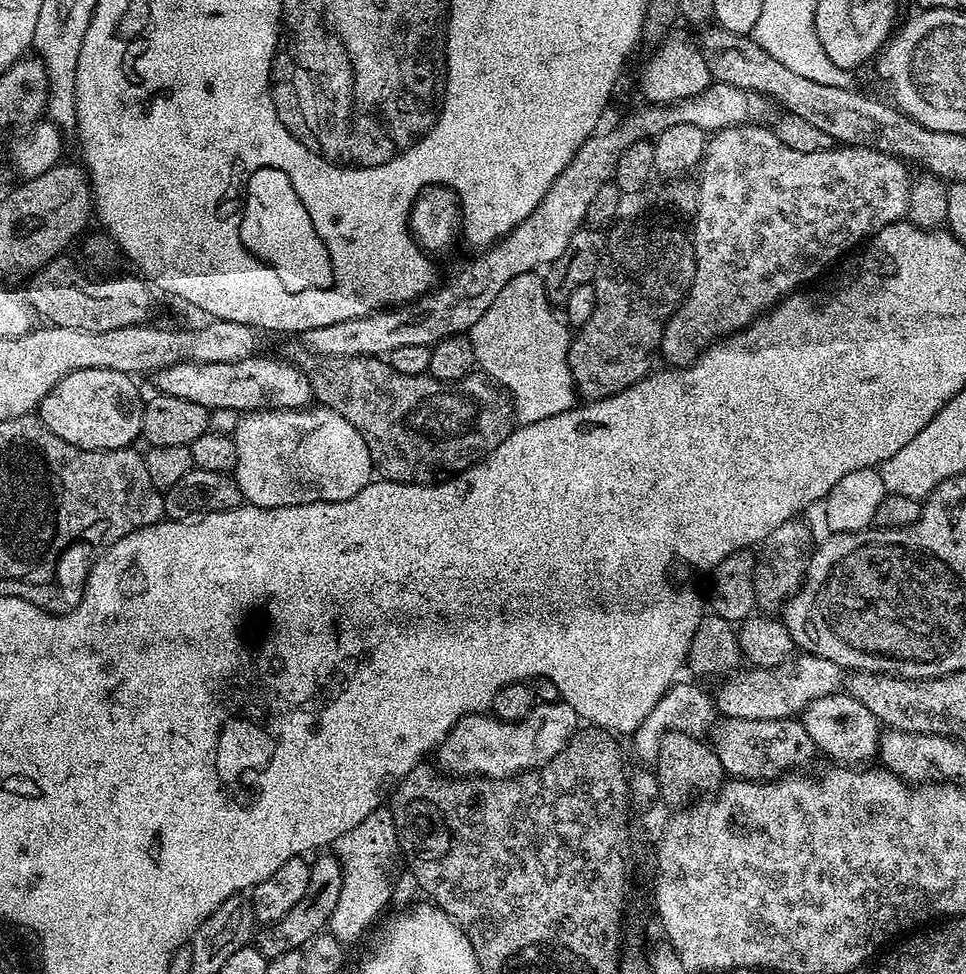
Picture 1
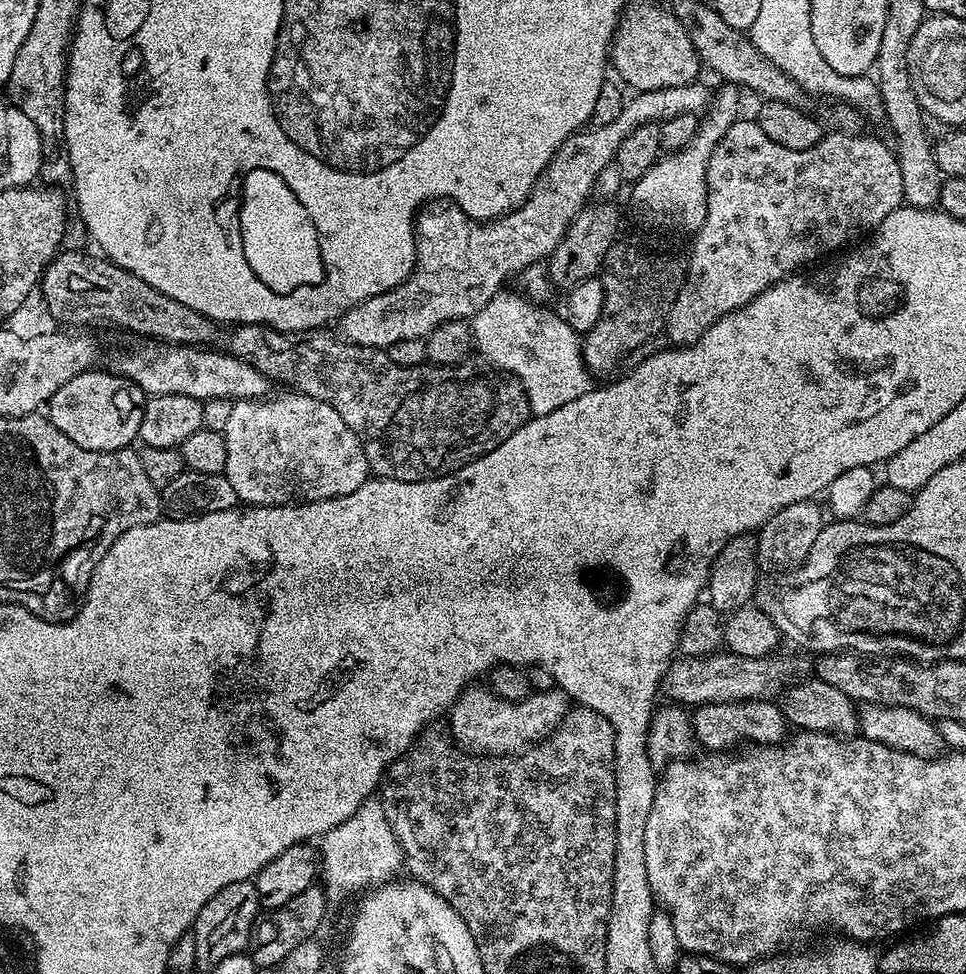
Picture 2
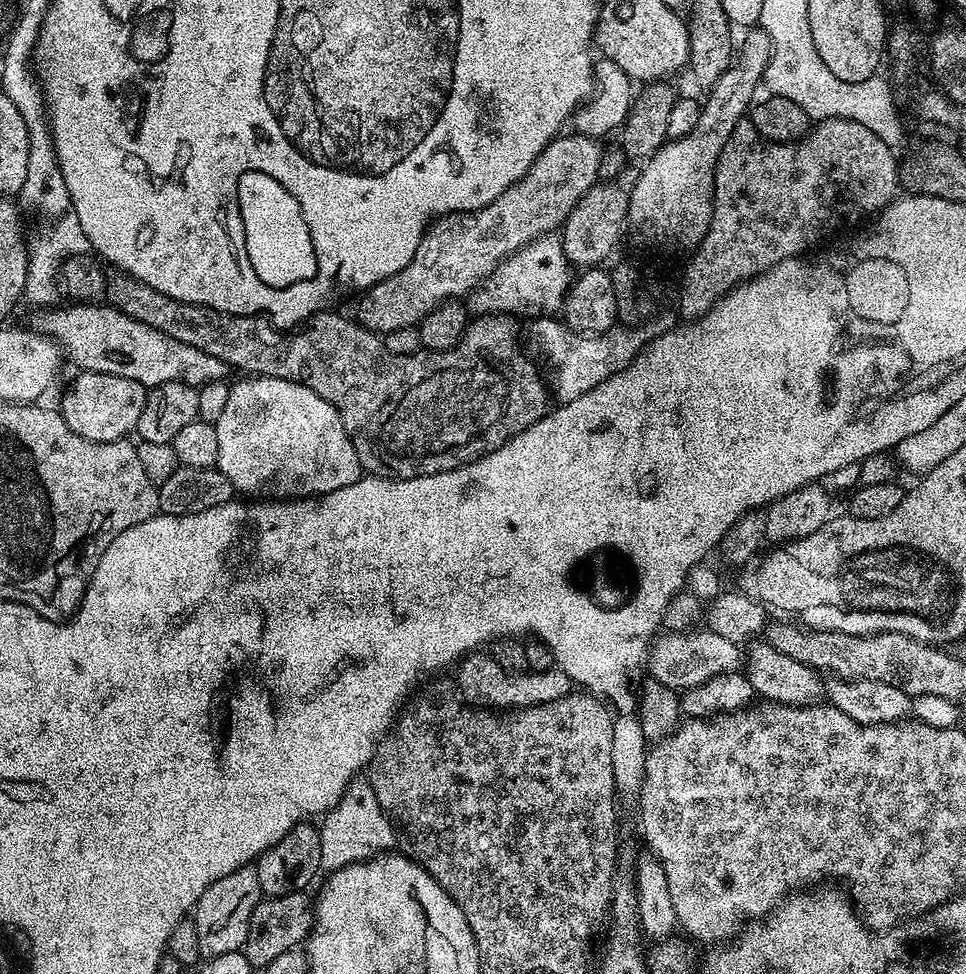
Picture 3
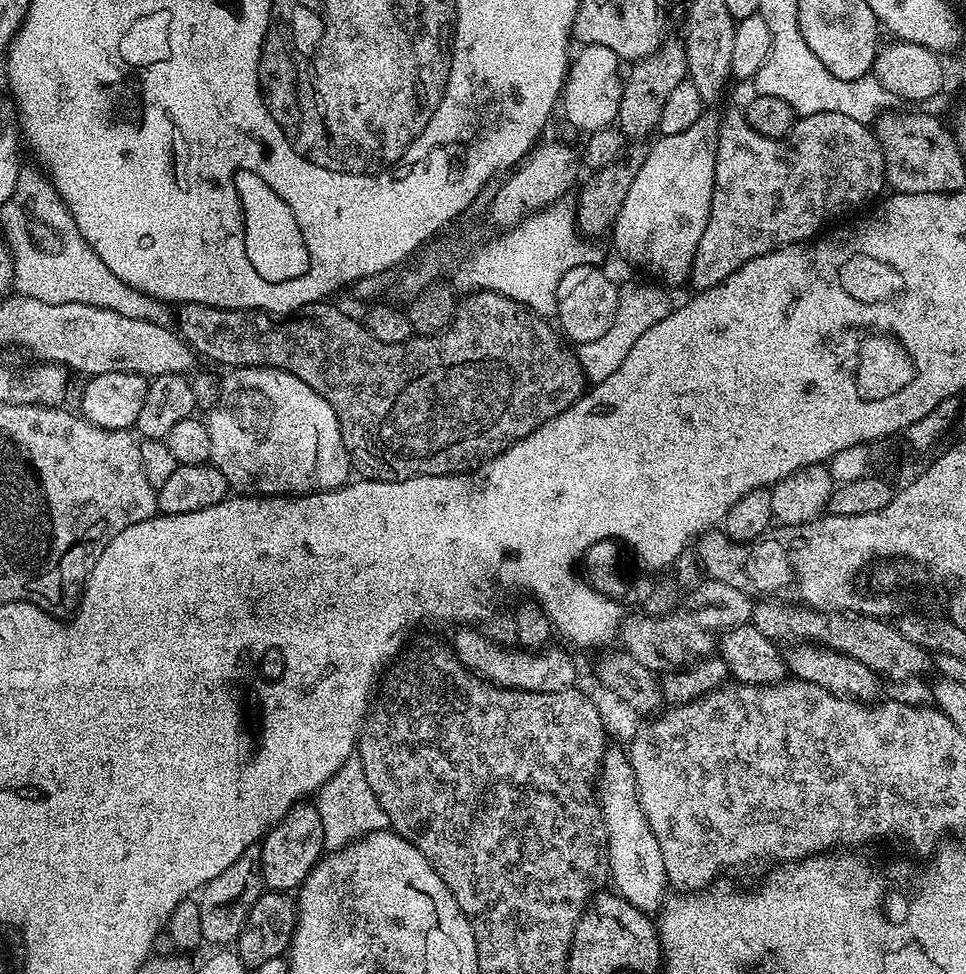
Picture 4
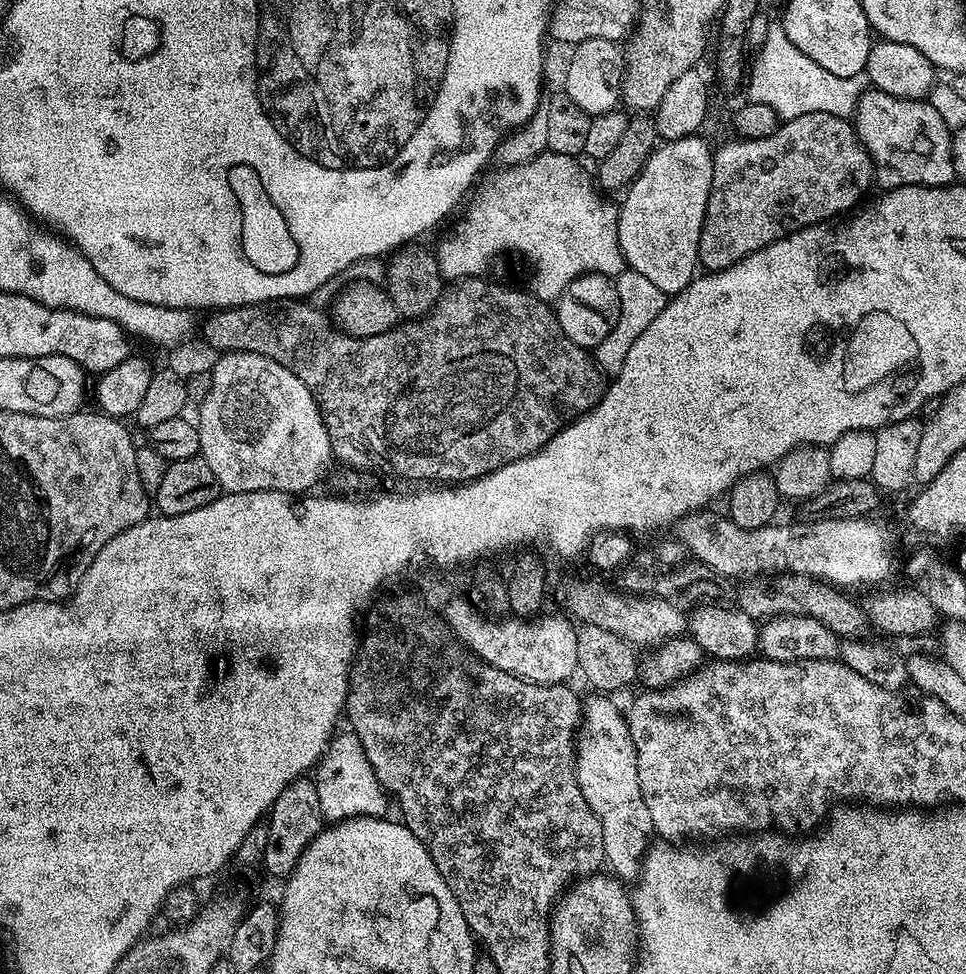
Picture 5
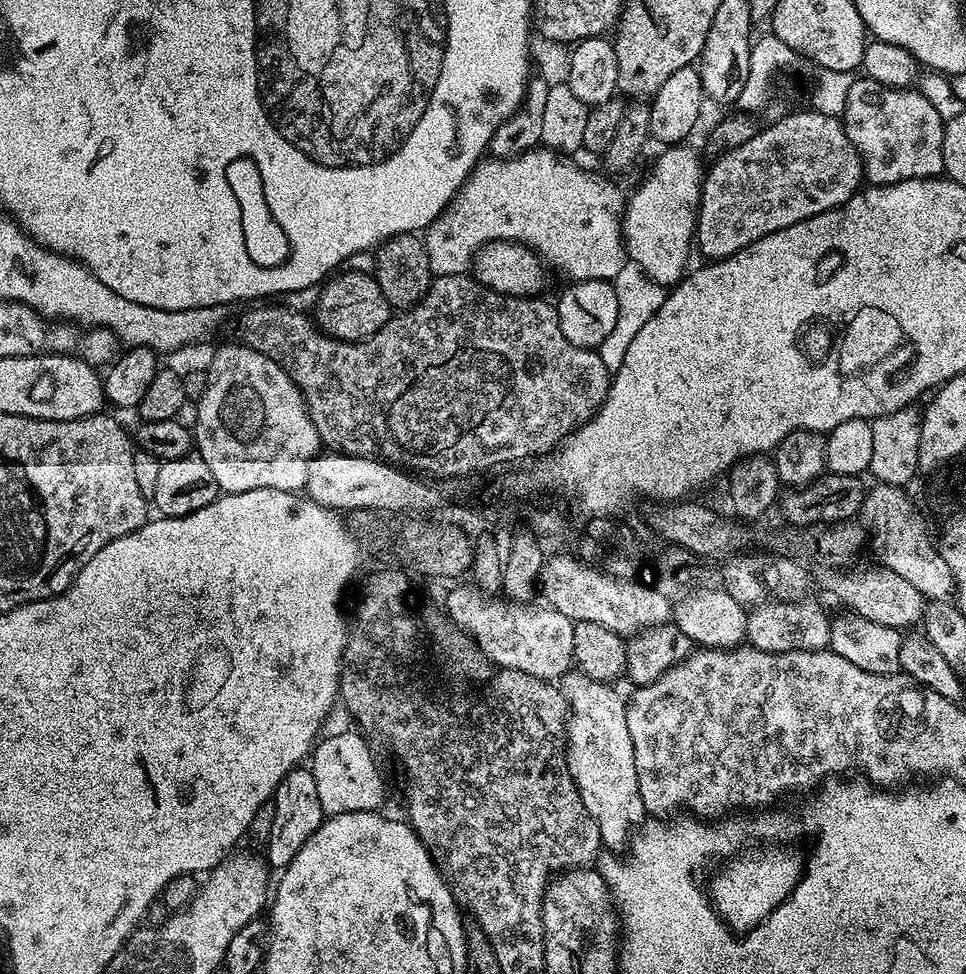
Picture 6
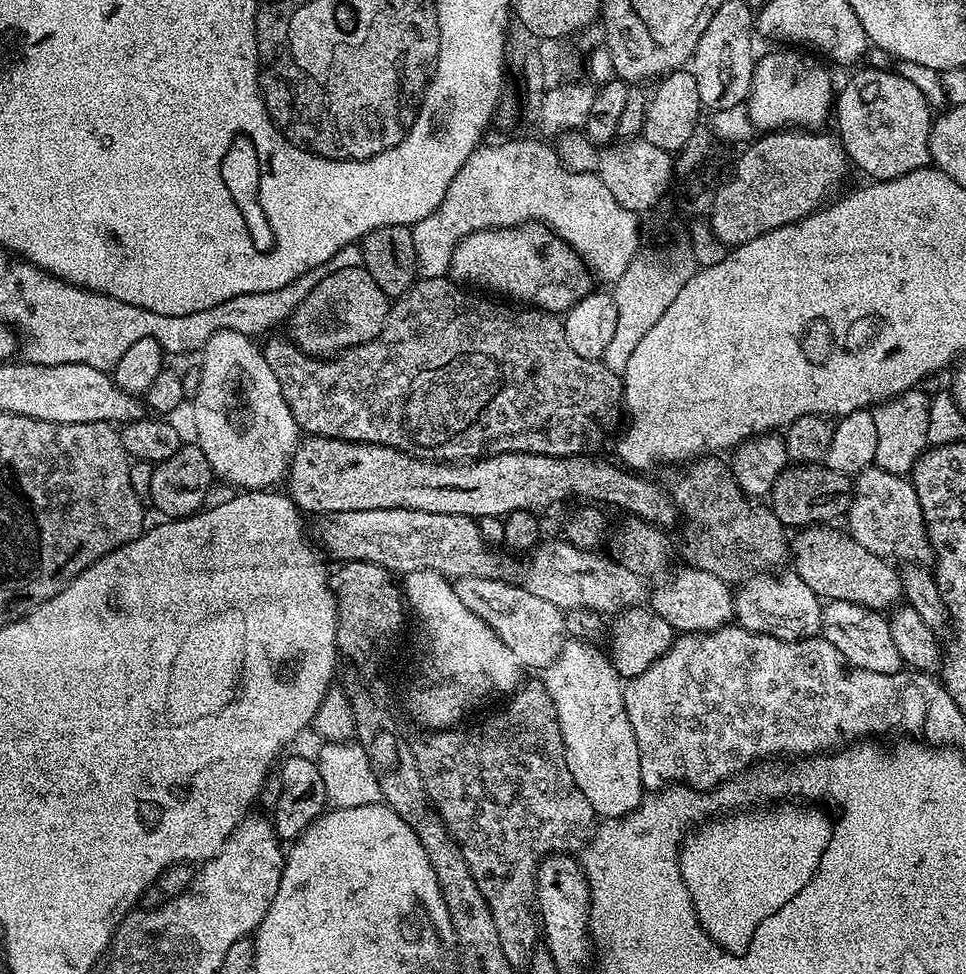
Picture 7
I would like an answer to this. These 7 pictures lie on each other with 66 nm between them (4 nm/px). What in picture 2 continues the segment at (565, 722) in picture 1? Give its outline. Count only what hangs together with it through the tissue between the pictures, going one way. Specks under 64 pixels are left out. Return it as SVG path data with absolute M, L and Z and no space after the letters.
M469 686L460 693L459 698L452 703L447 713L446 721L452 729L450 735L463 751L475 754L481 758L504 758L509 754L519 753L529 746L535 746L550 735L555 728L560 727L564 716L570 711L568 695L560 688L551 688L549 692L532 692L524 700L504 700L487 687Z

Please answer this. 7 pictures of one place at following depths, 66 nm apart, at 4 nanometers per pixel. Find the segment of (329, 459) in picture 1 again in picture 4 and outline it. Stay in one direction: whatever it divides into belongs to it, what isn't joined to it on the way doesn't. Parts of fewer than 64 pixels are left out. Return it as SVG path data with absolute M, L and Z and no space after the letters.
M253 366L251 368L234 368L221 379L221 396L217 400L215 408L207 413L206 423L210 434L210 454L211 463L219 472L228 479L229 485L236 490L247 490L252 494L304 494L313 487L312 475L316 472L316 459L320 456L320 447L329 448L332 451L332 468L338 475L344 476L348 472L348 456L350 450L342 442L340 433L340 423L326 398L319 396L302 378L294 374L285 372L283 368L265 368L263 366Z

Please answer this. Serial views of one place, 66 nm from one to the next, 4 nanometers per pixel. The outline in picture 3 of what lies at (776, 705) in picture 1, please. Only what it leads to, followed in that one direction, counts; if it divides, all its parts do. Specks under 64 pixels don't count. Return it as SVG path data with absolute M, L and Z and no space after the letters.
M700 628L685 633L666 632L659 635L651 645L646 668L650 670L651 679L668 689L683 692L717 677L737 673L741 666L742 650L739 645L710 629Z

